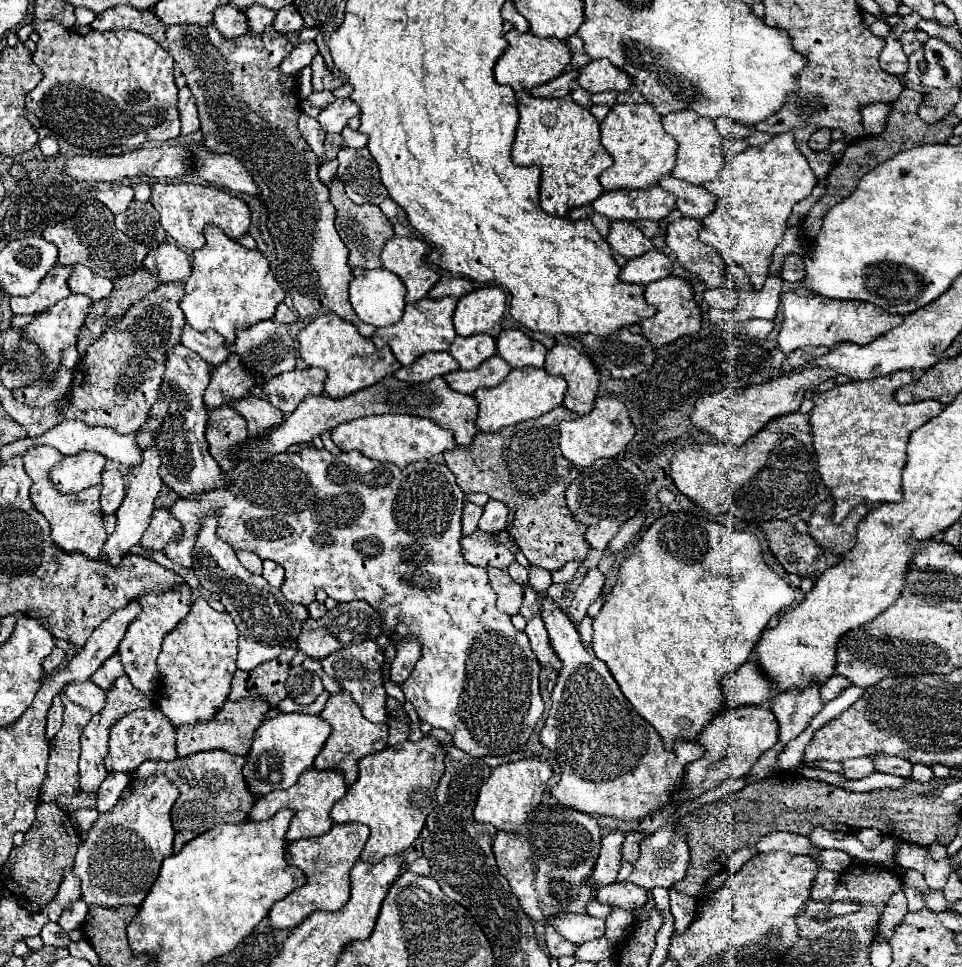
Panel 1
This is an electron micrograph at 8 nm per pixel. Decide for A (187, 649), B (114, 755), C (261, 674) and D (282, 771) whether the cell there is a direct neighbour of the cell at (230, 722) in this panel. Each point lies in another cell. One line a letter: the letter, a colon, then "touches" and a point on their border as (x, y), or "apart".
A: touches (204, 722)
B: touches (175, 743)
C: touches (252, 697)
D: touches (253, 737)

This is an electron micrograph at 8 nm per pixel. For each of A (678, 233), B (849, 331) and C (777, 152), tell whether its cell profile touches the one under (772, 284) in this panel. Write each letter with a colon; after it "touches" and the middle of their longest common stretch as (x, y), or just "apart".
A: touches (734, 279)
B: touches (780, 302)
C: touches (751, 282)

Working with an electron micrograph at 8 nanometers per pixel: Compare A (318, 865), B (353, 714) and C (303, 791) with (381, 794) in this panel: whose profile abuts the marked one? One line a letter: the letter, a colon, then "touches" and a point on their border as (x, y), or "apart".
A: touches (361, 823)
B: touches (358, 765)
C: touches (333, 805)

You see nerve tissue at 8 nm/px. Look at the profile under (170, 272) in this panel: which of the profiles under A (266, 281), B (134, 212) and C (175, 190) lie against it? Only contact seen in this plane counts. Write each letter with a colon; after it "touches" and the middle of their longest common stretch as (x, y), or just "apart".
A: touches (191, 268)
B: touches (157, 246)
C: touches (179, 246)

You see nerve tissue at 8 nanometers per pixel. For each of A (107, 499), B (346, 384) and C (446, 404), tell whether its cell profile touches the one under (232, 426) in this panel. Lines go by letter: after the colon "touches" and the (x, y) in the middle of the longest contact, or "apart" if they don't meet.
A: apart
B: apart
C: touches (240, 445)

